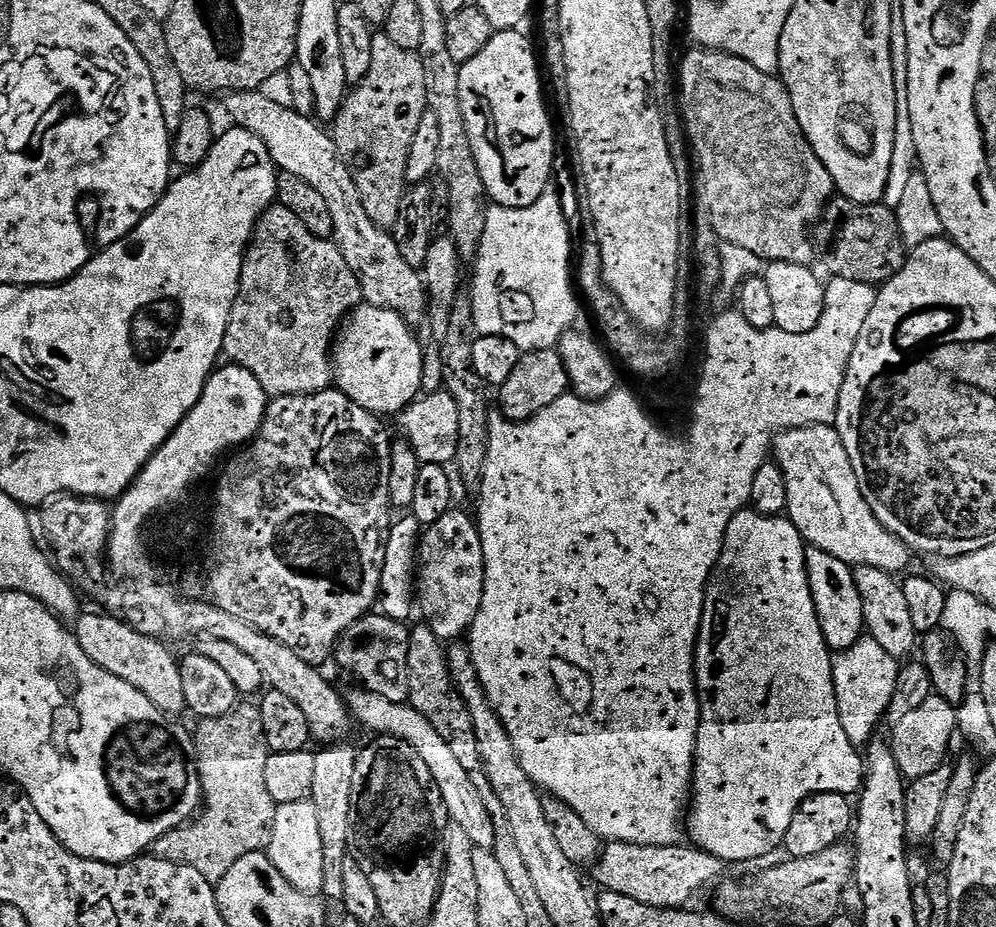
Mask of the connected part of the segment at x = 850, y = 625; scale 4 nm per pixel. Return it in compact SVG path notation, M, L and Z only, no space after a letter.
M808 546L805 547L804 553L806 554L806 574L810 582L810 594L818 610L818 622L822 626L822 634L833 653L844 652L847 648L856 645L866 632L862 594L858 594L858 586L852 577L853 569L846 562L826 554L826 550Z

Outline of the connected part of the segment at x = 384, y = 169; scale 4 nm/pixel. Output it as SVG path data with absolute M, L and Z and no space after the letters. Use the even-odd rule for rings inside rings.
M383 34L373 35L372 41L374 51L370 70L366 70L366 78L362 78L345 96L344 105L338 110L331 125L330 135L336 143L336 149L346 170L350 170L350 178L354 178L354 186L358 186L358 198L362 198L362 206L366 214L370 214L370 222L390 230L394 222L398 222L398 210L409 187L408 159L412 143L418 134L418 122L422 122L422 114L429 111L426 98L426 70L422 70L419 52L402 50L402 46L390 42L390 38Z

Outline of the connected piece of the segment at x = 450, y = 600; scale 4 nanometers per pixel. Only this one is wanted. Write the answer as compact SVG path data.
M449 510L442 518L423 529L416 554L416 591L418 612L423 623L438 639L456 642L471 629L482 606L484 555L480 525L471 515Z

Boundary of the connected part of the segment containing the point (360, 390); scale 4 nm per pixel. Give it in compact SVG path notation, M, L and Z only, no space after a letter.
M361 303L344 317L332 345L334 384L362 410L381 418L395 417L421 395L424 352L413 327L394 310Z

